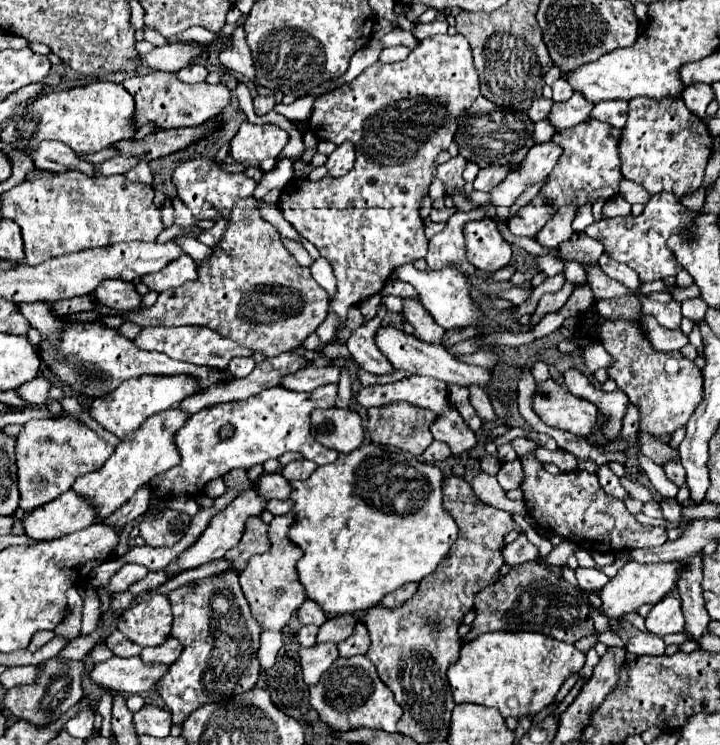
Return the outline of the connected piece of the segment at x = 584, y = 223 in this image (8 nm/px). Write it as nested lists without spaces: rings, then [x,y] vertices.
[[[586,202],[584,206],[580,206],[578,208],[578,214],[576,214],[576,218],[574,218],[574,230],[576,232],[582,232],[584,228],[588,228],[590,224],[594,222],[594,216],[592,216],[592,204],[590,202]]]

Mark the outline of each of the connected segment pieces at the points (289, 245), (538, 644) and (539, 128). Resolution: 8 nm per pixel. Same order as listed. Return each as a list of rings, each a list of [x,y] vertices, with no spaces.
[[[283,237],[281,241],[300,266],[310,267],[313,264],[314,260],[310,258],[307,250],[300,243]]]
[[[490,632],[476,636],[474,640],[466,642],[460,648],[460,658],[448,668],[448,682],[452,688],[452,698],[456,704],[482,704],[482,706],[494,706],[500,710],[504,718],[524,718],[528,714],[536,714],[550,706],[562,686],[562,682],[572,674],[580,672],[584,666],[584,654],[576,650],[572,644],[554,640],[540,632]]]
[[[542,120],[542,122],[536,122],[536,128],[534,128],[534,138],[536,142],[546,142],[550,140],[554,134],[554,128],[550,126],[548,120]]]

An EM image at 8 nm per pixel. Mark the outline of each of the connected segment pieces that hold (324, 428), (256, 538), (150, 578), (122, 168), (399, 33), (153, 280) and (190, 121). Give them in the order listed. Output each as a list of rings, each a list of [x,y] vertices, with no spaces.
[[[326,408],[312,412],[312,436],[336,452],[352,452],[362,446],[364,428],[358,412]]]
[[[260,516],[246,520],[246,528],[244,528],[240,544],[234,546],[234,548],[230,548],[226,552],[226,556],[224,556],[228,560],[232,560],[232,568],[234,570],[240,572],[246,566],[246,560],[250,556],[262,554],[262,552],[270,550],[270,540],[266,536],[266,530],[268,530],[268,526],[262,522]]]
[[[148,572],[142,580],[138,580],[136,584],[132,584],[130,586],[130,592],[132,594],[142,594],[142,592],[148,592],[148,590],[152,590],[152,588],[158,588],[158,586],[162,586],[164,582],[162,582],[162,574],[160,572]]]
[[[114,156],[102,164],[96,164],[98,168],[98,176],[112,176],[112,174],[124,174],[128,172],[138,160],[136,158],[128,158],[128,156]]]
[[[394,28],[394,30],[392,30],[392,32],[388,32],[384,38],[380,38],[380,44],[382,44],[384,48],[402,44],[402,46],[406,46],[406,48],[414,50],[420,42],[412,36],[412,32],[408,32],[408,30],[400,30],[400,28]]]
[[[182,254],[180,260],[174,260],[174,264],[166,264],[166,268],[162,268],[162,272],[142,276],[140,282],[144,282],[154,292],[164,292],[164,290],[182,286],[186,280],[196,280],[196,278],[198,278],[198,274],[196,274],[194,260],[190,260],[190,256],[186,256],[186,254]]]
[[[148,72],[144,76],[128,76],[122,80],[122,86],[134,98],[134,128],[142,128],[146,124],[154,124],[156,128],[188,128],[204,124],[206,120],[218,116],[224,106],[230,102],[230,90],[224,84],[184,84],[176,78],[176,74],[166,72]]]

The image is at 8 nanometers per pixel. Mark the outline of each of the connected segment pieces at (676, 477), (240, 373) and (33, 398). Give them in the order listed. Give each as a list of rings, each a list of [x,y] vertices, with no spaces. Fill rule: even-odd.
[[[670,462],[670,464],[666,464],[666,466],[664,466],[664,472],[666,472],[666,476],[668,476],[670,482],[674,482],[676,486],[684,486],[684,482],[686,482],[686,472],[684,472],[684,468],[680,466],[680,462]]]
[[[234,358],[234,360],[230,360],[230,364],[228,364],[226,370],[234,378],[244,378],[244,376],[248,376],[254,370],[254,366],[256,366],[254,358]]]
[[[36,376],[34,380],[22,384],[22,388],[16,390],[16,394],[26,400],[28,404],[34,404],[34,406],[42,406],[46,400],[48,400],[48,388],[50,388],[50,382],[42,376]]]

